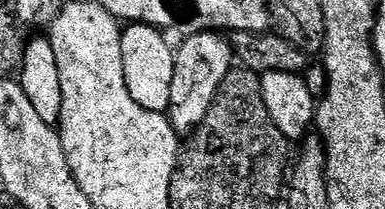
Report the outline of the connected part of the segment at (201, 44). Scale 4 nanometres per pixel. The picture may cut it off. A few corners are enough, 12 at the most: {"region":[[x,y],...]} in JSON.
{"region":[[220,32],[175,47],[168,121],[188,136],[234,69]]}

